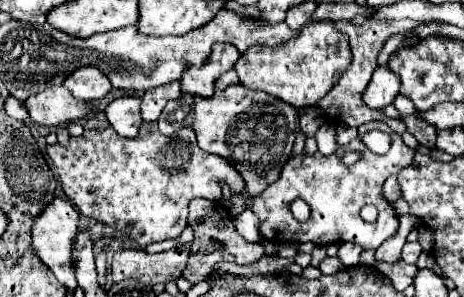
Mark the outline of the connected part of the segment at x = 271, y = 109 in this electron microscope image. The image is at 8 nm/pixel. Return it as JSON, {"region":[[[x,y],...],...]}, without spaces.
{"region":[[[243,86],[217,90],[213,98],[193,98],[195,118],[191,128],[195,130],[199,148],[231,162],[247,184],[241,196],[233,196],[229,200],[231,216],[239,216],[243,210],[247,210],[249,200],[277,182],[291,156],[299,128],[299,112],[285,102],[271,102],[273,98],[267,94],[251,94],[251,90],[243,92]]]}

